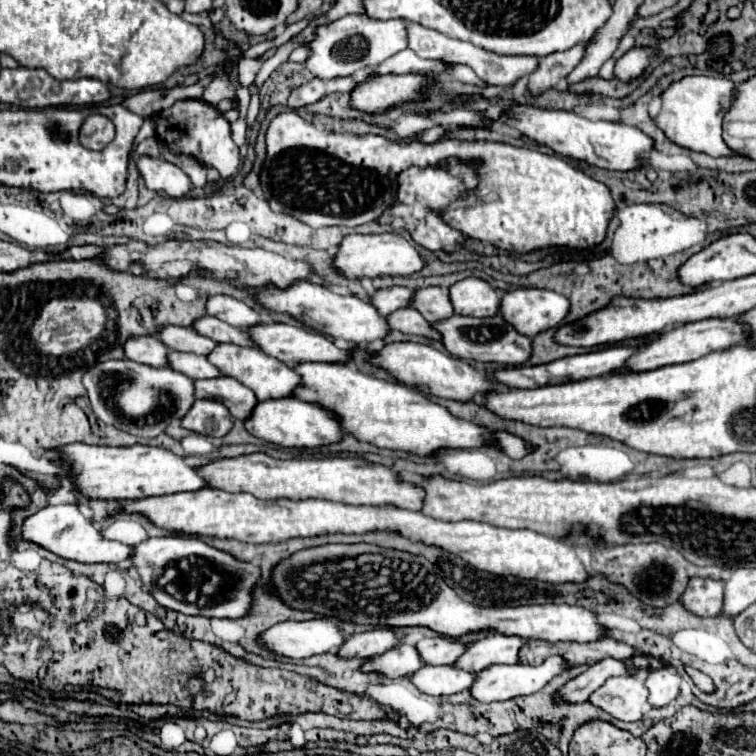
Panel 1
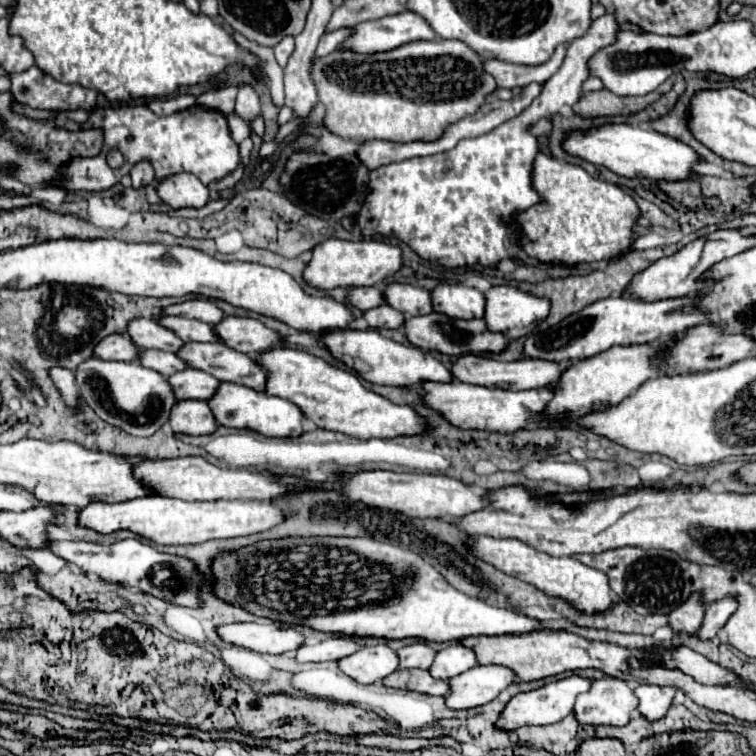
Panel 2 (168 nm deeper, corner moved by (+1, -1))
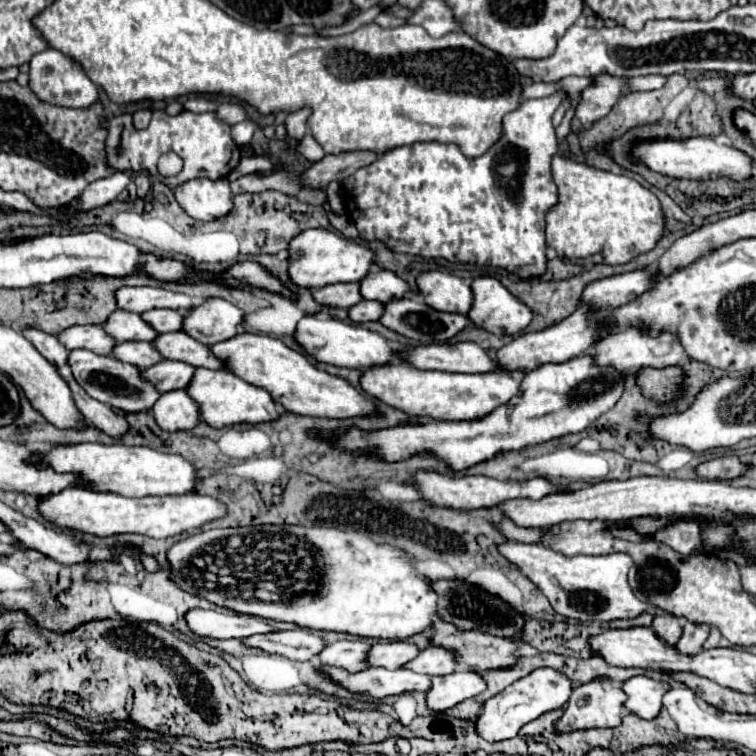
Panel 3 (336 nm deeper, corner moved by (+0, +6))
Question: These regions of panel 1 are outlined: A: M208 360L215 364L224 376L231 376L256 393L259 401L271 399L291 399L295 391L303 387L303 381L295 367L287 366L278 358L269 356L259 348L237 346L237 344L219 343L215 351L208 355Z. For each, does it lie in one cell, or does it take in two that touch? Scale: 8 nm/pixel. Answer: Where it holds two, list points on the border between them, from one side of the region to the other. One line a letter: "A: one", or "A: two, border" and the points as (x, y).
A: one

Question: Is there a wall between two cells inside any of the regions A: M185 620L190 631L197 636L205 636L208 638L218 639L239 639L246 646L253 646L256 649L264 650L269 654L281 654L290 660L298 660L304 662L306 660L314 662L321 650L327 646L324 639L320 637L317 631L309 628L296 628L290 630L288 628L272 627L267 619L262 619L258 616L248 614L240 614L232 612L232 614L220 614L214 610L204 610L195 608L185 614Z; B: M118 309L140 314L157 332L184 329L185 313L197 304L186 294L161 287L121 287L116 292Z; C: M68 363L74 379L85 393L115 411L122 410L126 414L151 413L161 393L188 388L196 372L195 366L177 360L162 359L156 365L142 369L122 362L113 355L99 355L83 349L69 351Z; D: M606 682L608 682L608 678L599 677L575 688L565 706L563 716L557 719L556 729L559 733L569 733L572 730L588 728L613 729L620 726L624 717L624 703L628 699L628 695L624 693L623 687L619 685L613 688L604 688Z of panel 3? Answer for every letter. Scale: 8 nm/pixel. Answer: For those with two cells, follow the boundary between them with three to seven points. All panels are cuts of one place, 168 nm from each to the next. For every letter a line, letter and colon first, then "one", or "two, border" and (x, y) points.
A: two, border (278, 630), (268, 633), (254, 633), (243, 641)
B: two, border (184, 313), (179, 309), (162, 307), (148, 309), (141, 315)
C: two, border (143, 369), (140, 372), (141, 374), (160, 393)
D: one

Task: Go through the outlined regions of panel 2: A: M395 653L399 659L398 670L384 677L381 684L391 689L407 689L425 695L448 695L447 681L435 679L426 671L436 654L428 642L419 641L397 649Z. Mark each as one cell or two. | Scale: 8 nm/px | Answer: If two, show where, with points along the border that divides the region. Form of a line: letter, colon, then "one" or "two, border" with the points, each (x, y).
A: two, border (398, 669), (415, 667), (425, 670)

